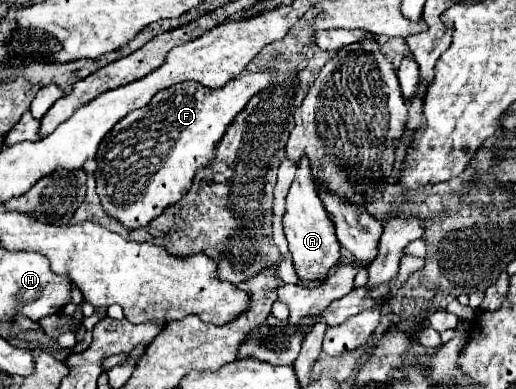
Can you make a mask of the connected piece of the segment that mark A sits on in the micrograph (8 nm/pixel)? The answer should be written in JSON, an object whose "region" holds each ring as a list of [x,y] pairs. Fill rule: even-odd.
{"region":[[[302,162],[298,166],[296,178],[290,186],[290,192],[286,196],[286,214],[284,214],[284,234],[288,238],[288,246],[294,258],[294,268],[296,274],[302,282],[314,282],[314,280],[324,280],[328,270],[342,258],[340,254],[340,244],[334,234],[334,224],[330,222],[326,208],[322,200],[318,198],[316,184],[310,174],[308,162]]]}

